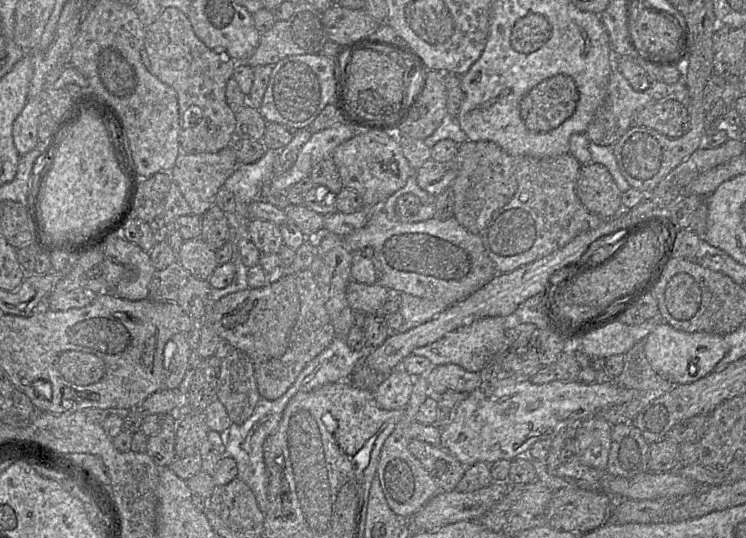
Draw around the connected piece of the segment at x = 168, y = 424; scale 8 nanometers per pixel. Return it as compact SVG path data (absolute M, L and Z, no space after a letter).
M168 413L161 416L160 430L148 437L146 453L158 467L169 467L176 458L175 439L178 416Z

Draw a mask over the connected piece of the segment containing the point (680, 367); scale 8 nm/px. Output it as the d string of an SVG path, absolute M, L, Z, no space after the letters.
M661 321L644 339L644 352L652 369L673 385L690 384L705 377L726 355L729 345L723 335L694 332L686 333L674 329Z

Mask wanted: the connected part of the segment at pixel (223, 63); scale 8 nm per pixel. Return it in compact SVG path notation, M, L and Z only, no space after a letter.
M175 7L163 8L162 12L159 14L157 19L145 28L145 38L144 38L144 48L147 51L150 63L151 63L151 74L156 76L162 82L171 86L177 93L178 104L179 104L179 123L180 123L180 133L179 133L179 143L182 153L202 153L202 152L218 152L221 149L229 146L233 139L235 138L235 127L236 118L235 112L229 107L226 101L226 85L228 80L233 75L233 70L238 62L236 62L231 57L227 56L225 53L210 49L207 47L194 33L192 25L188 19L187 14L183 13L181 10Z

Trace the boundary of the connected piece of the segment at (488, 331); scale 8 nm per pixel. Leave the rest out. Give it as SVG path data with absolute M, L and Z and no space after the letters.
M485 317L447 333L441 339L412 351L413 355L423 356L433 366L456 364L470 372L480 372L487 368L493 358L505 349L505 331L510 326L507 317Z

